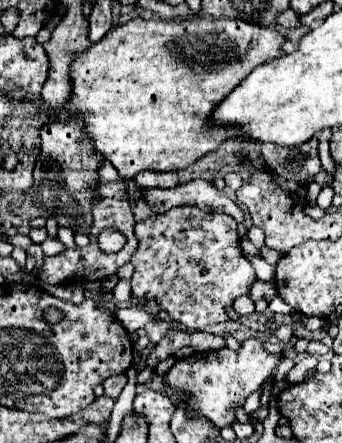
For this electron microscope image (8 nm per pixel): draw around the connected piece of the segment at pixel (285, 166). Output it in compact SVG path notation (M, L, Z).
M317 139L299 145L299 147L273 147L263 145L261 153L265 157L265 163L269 163L269 169L277 173L279 177L287 181L313 181L313 177L321 171L319 151L317 151Z

